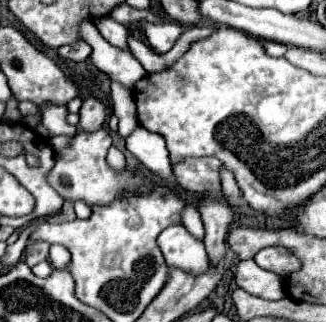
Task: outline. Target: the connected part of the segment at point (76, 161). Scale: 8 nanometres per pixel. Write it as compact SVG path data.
M99 128L95 132L77 132L71 140L71 146L67 146L65 150L57 150L55 152L55 168L49 172L47 180L49 184L65 198L65 200L85 200L89 206L95 204L109 204L113 198L117 198L117 192L133 192L137 188L137 184L143 180L137 172L129 172L125 170L123 174L113 172L107 166L107 150L112 146L112 138L109 130Z

